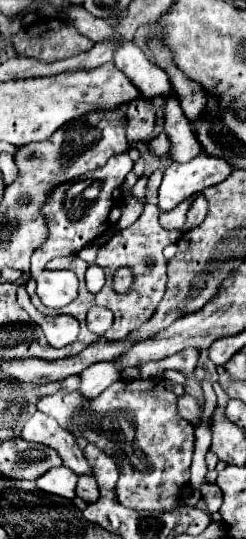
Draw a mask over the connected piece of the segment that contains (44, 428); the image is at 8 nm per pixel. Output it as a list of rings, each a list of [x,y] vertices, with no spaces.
[[[36,411],[28,419],[28,423],[24,425],[20,437],[24,441],[42,443],[42,445],[48,445],[48,447],[56,449],[66,467],[70,467],[78,475],[82,475],[82,473],[90,475],[90,467],[84,459],[84,453],[78,449],[74,435],[70,435],[70,431],[60,427],[52,417]]]

